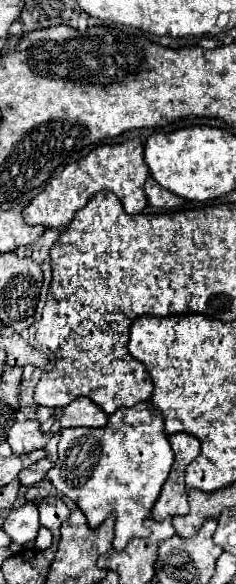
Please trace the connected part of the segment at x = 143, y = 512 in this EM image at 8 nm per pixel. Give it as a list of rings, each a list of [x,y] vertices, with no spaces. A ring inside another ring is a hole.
[[[151,403],[119,409],[109,417],[107,429],[63,429],[59,439],[59,461],[49,469],[47,477],[57,491],[77,503],[91,529],[97,529],[113,513],[113,549],[123,551],[131,537],[145,533],[143,519],[151,515],[159,491],[169,475],[173,451],[163,433],[163,419],[153,413]],[[107,429],[119,433],[105,435]]]

